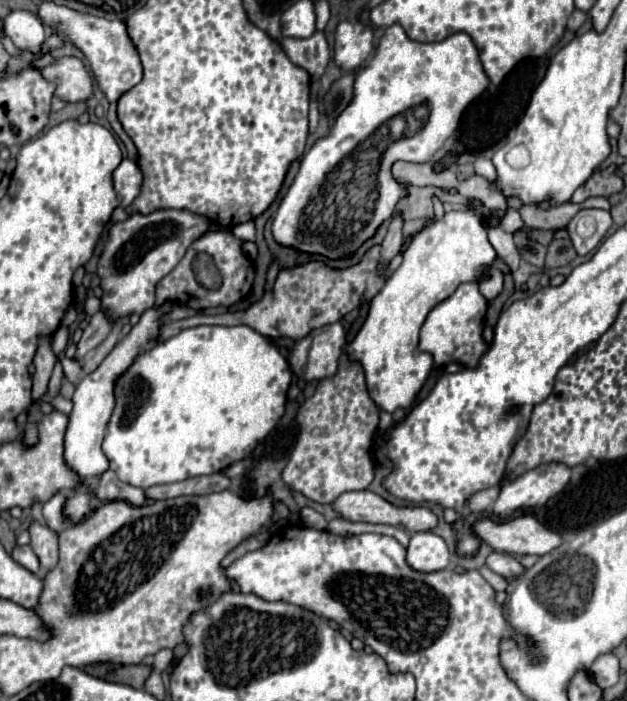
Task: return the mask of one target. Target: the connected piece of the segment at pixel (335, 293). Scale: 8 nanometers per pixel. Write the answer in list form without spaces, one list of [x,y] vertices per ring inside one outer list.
[[[380,244],[366,250],[362,260],[356,266],[350,266],[346,270],[330,268],[322,260],[308,260],[304,264],[280,268],[278,276],[274,280],[274,288],[266,290],[264,296],[258,302],[254,302],[248,310],[224,312],[224,314],[214,314],[214,316],[198,314],[192,318],[184,318],[184,320],[166,324],[160,330],[160,340],[164,340],[166,334],[172,336],[178,330],[194,328],[194,326],[202,326],[202,324],[222,324],[222,326],[248,324],[262,336],[292,338],[294,342],[298,342],[298,340],[306,338],[312,330],[338,322],[348,312],[360,308],[362,304],[368,304],[384,288],[386,280],[388,280],[388,272],[386,272],[386,268],[380,268]]]

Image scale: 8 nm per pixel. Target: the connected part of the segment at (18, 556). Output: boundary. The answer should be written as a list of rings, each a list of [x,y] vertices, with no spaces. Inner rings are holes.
[[[30,545],[27,546],[16,546],[11,554],[13,559],[26,569],[36,574],[39,570],[39,560],[36,560],[34,552]]]

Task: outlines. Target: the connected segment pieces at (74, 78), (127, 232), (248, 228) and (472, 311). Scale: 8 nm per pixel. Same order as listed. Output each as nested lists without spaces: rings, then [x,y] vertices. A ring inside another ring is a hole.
[[[58,58],[56,64],[42,68],[42,76],[56,82],[56,96],[66,102],[84,102],[92,98],[94,78],[78,58]]]
[[[156,210],[150,214],[132,214],[126,222],[118,222],[110,230],[104,254],[98,262],[98,276],[102,278],[102,306],[112,318],[122,318],[132,312],[144,312],[154,306],[156,284],[172,272],[182,260],[194,240],[210,228],[206,216],[190,210]]]
[[[252,220],[234,226],[232,232],[234,232],[236,238],[242,238],[242,240],[246,240],[246,242],[254,242],[254,240],[256,240],[256,238],[254,238],[254,222],[252,222]]]
[[[464,282],[456,288],[452,296],[442,300],[438,306],[430,310],[426,322],[420,330],[422,352],[432,354],[436,366],[446,366],[456,362],[464,368],[476,368],[484,352],[488,350],[488,342],[484,340],[484,316],[486,316],[486,298],[480,294],[476,282]]]

